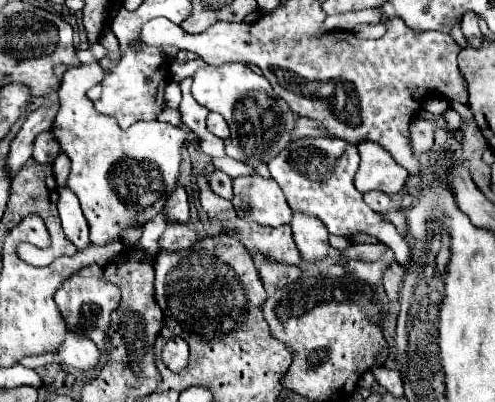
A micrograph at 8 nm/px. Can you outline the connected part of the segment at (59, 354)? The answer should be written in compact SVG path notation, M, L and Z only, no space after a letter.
M67 327L65 339L63 339L63 343L59 345L57 351L25 357L21 361L21 365L31 367L31 369L43 367L47 363L59 363L59 365L67 365L67 367L73 367L73 369L79 369L79 371L91 371L99 365L99 349L89 337Z

